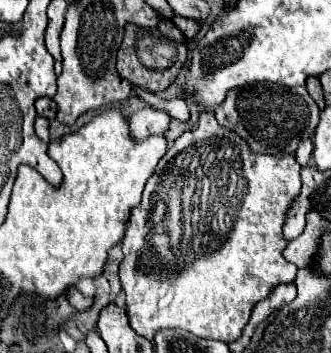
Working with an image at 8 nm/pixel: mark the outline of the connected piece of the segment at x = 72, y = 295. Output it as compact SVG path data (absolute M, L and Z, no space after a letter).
M69 288L65 296L67 296L67 300L69 300L77 310L87 310L87 308L91 306L91 298L83 296L77 288Z

